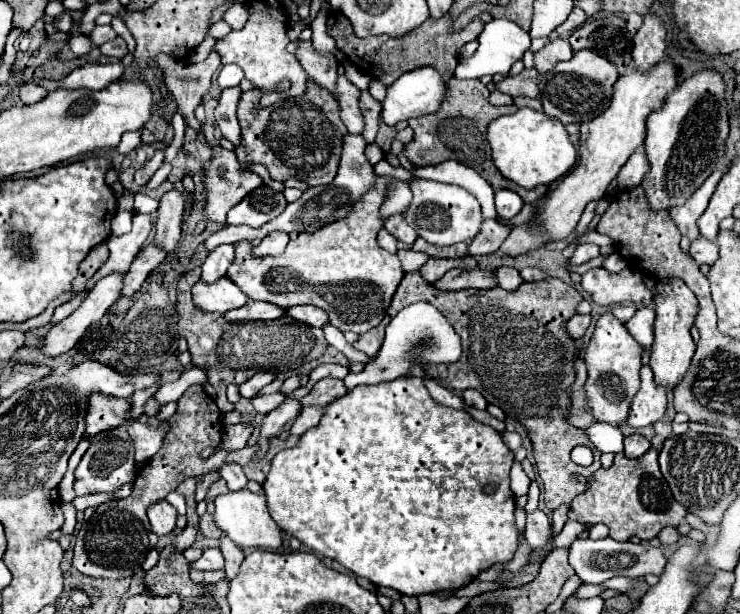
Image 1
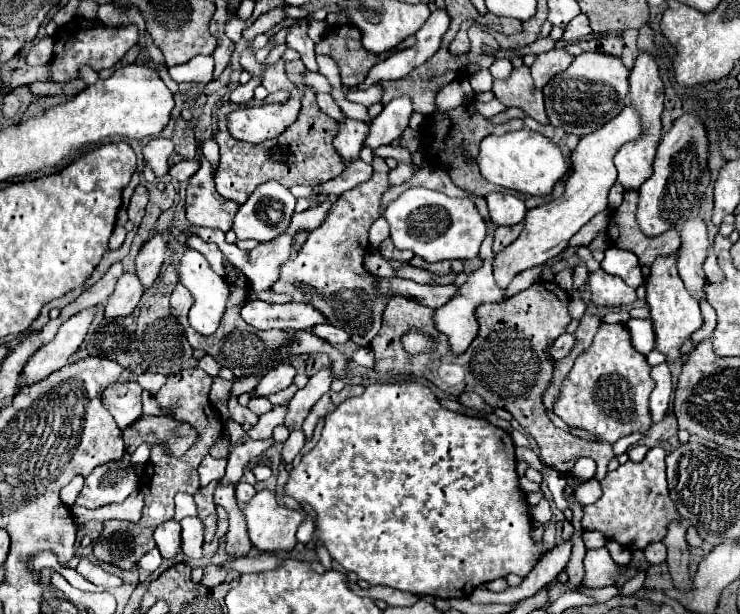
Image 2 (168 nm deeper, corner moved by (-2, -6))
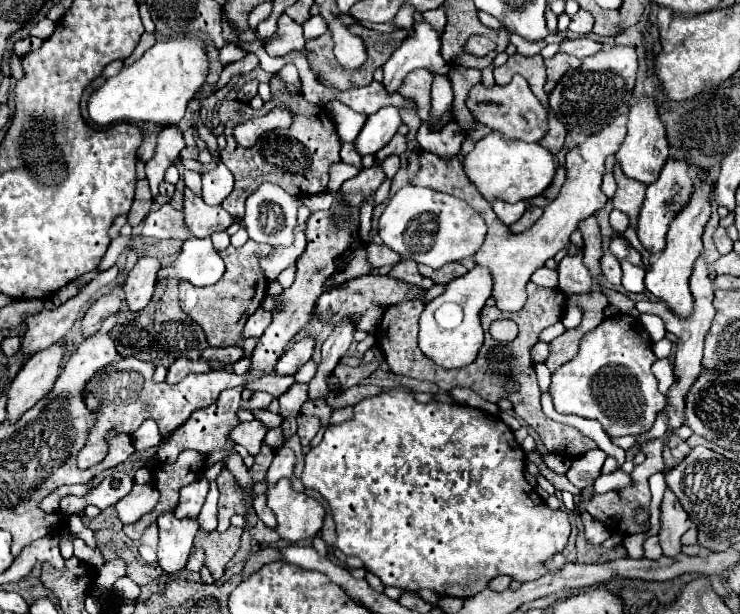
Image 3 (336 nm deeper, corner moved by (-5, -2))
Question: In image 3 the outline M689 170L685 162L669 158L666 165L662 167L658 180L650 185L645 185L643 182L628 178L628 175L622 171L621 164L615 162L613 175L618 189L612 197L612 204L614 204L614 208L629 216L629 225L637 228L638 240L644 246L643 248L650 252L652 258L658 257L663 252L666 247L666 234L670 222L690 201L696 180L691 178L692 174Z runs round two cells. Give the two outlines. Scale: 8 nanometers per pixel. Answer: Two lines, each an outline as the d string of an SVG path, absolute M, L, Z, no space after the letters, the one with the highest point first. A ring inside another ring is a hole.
M669 158L666 165L662 167L658 180L646 187L645 200L642 203L635 228L637 228L638 240L644 246L643 248L650 252L652 258L658 257L663 252L666 247L666 234L670 222L690 201L696 180L691 178L692 174L689 170L685 162Z
M615 162L613 175L618 189L616 189L612 197L612 204L614 204L614 208L629 216L629 225L635 226L637 225L642 203L645 200L647 185L628 178L628 175L622 171L621 164L618 162Z

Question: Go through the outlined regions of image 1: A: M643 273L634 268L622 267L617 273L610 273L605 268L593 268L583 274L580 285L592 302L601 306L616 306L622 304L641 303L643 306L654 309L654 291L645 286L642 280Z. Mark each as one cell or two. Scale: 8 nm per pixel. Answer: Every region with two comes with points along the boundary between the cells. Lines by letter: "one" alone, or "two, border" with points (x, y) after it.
A: one

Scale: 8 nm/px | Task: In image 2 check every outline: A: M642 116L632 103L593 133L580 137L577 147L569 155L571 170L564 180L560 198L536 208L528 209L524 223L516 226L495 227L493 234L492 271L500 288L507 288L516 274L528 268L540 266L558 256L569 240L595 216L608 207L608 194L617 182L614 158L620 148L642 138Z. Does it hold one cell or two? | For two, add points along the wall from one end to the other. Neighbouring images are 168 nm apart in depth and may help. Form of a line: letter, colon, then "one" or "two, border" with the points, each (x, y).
A: two, border (524, 223), (518, 235), (494, 255)

